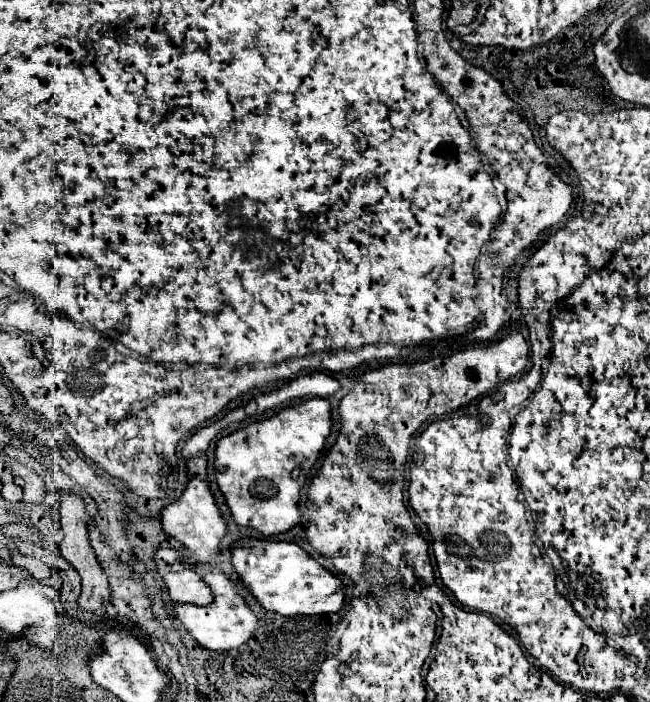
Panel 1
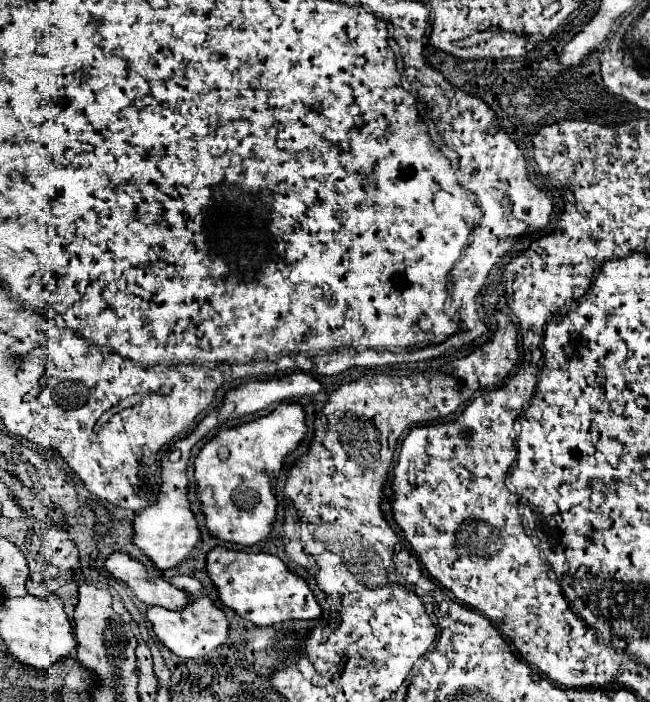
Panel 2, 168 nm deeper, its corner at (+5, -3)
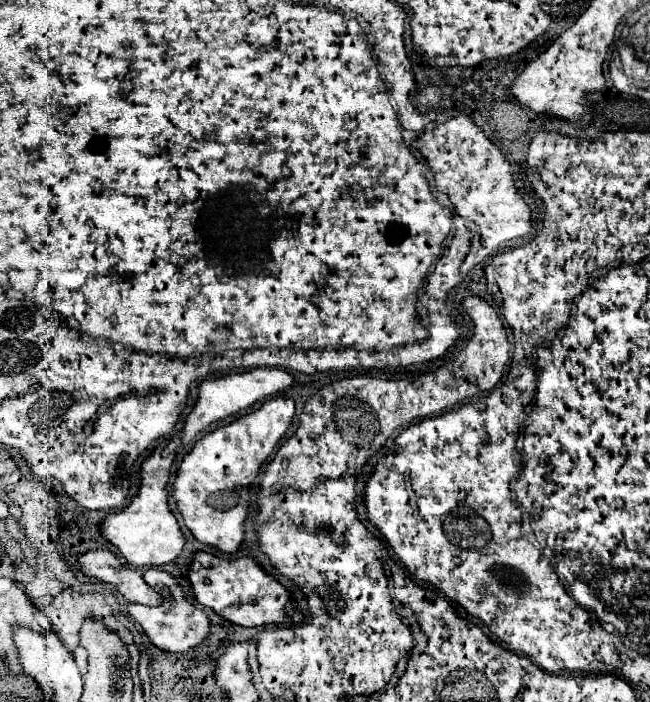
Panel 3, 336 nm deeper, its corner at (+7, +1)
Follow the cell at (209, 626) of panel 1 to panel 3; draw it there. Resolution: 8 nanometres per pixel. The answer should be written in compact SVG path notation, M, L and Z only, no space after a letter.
M150 568L144 572L144 580L156 592L162 594L162 604L156 608L130 604L130 606L126 606L126 616L132 618L134 622L138 622L140 628L144 630L144 634L150 638L150 642L164 652L186 652L186 650L194 648L196 644L200 644L206 638L206 634L210 632L210 622L208 622L206 612L186 600L180 584L176 582L176 578L172 574L158 570L158 568Z

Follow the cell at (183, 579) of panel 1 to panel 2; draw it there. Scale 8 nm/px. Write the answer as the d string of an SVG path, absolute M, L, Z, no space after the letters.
M114 552L104 562L104 568L118 580L126 582L136 598L146 606L162 606L166 610L180 610L186 608L188 596L180 592L174 584L164 580L160 574L150 572L140 560L124 554Z

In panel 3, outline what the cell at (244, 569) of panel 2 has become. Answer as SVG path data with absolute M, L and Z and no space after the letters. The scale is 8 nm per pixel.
M196 552L190 570L186 574L186 580L190 582L196 602L200 602L206 608L212 608L218 616L222 616L232 624L254 628L284 622L284 618L280 618L280 612L290 602L290 594L280 582L276 582L270 574L266 574L252 558L224 560L208 552Z

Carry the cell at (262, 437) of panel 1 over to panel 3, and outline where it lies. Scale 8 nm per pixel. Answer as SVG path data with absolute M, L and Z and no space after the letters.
M276 396L256 412L246 414L198 440L178 466L172 496L190 534L220 552L236 552L244 538L244 520L250 502L250 486L274 446L286 434L294 418L294 400Z

